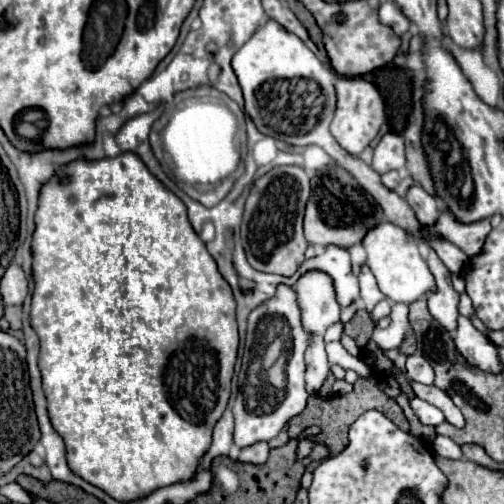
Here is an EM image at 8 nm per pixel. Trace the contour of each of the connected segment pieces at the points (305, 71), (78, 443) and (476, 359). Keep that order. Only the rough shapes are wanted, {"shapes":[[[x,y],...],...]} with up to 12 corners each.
{"shapes":[[[268,20],[234,54],[244,110],[292,146],[318,144],[418,242],[470,258],[490,220],[422,226],[330,134],[334,70]],[[136,154],[42,186],[30,322],[70,470],[190,480],[232,290]],[[458,316],[456,350],[480,370],[498,372],[496,346]]]}

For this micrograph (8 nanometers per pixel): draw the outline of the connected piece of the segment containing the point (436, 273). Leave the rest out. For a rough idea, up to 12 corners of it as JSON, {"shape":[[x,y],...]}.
{"shape":[[432,248],[426,264],[436,288],[428,310],[450,332],[456,326],[458,292]]}

